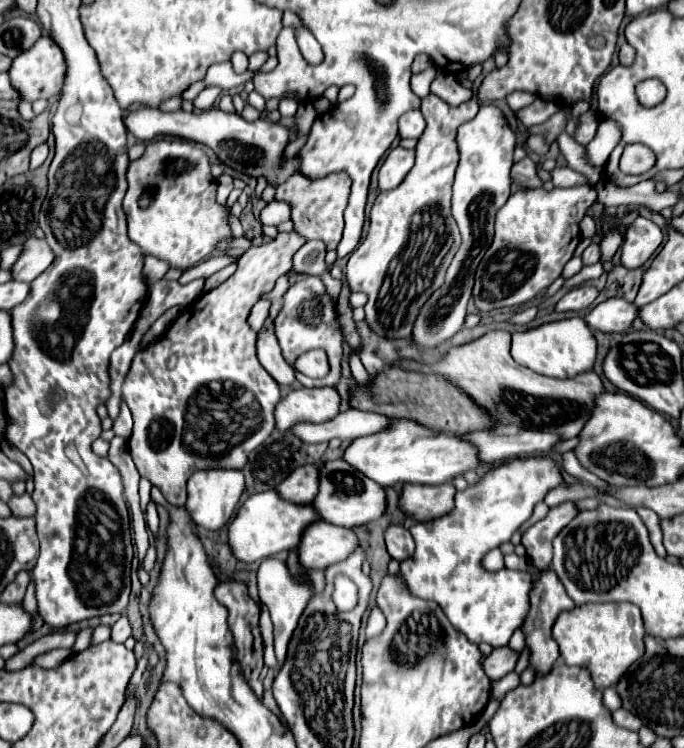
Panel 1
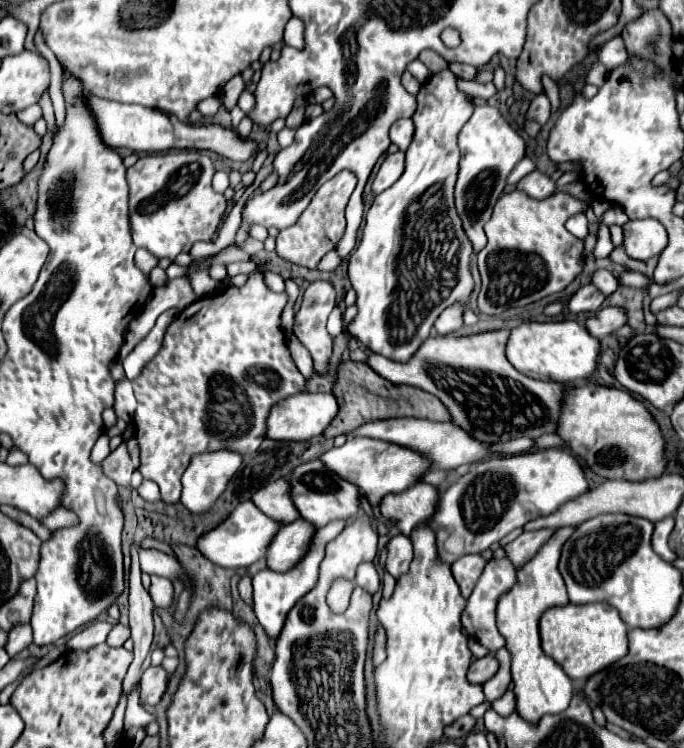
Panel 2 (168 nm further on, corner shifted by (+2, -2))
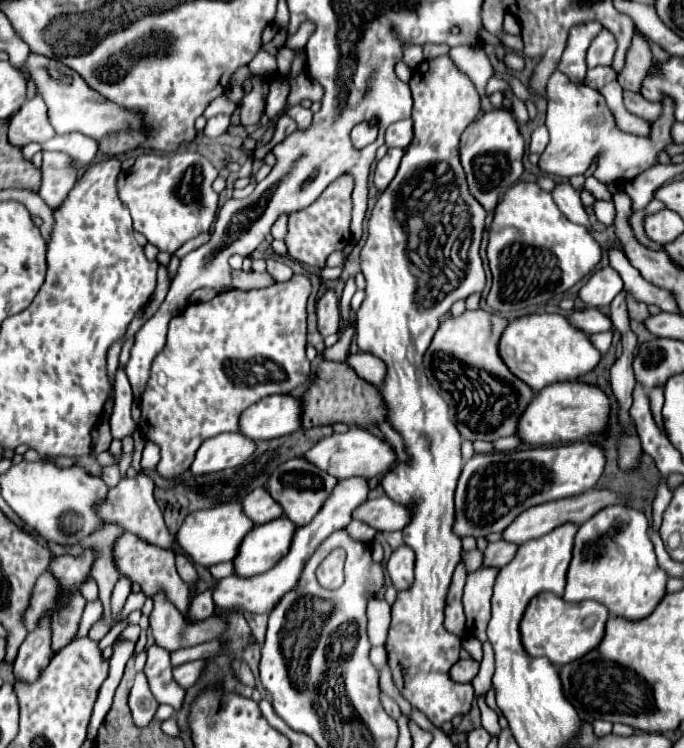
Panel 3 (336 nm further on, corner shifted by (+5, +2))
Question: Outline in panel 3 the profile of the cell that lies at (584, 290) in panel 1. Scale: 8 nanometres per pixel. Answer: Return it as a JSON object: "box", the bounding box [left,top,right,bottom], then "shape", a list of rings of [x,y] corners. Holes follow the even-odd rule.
{"box":[578,266,624,308],"shape":[[[606,266],[596,270],[588,278],[588,282],[580,288],[578,296],[586,306],[602,308],[602,306],[608,306],[622,290],[624,290],[624,282],[620,274],[614,268]]]}

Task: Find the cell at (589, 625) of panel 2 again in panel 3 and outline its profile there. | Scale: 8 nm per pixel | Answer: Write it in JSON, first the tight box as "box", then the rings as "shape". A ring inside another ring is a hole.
{"box":[520,592,608,666],"shape":[[[542,592],[536,594],[524,610],[520,622],[522,646],[526,648],[528,656],[546,656],[554,666],[568,664],[570,660],[578,660],[582,652],[590,652],[590,648],[598,644],[606,620],[608,620],[608,612],[598,602],[586,600],[586,602],[570,604],[550,592]]]}

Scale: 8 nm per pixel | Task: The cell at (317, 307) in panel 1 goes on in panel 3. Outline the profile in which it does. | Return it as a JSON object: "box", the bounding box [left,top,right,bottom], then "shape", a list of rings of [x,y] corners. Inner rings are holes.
{"box":[318,290,340,336],"shape":[[[328,290],[318,304],[318,330],[322,336],[340,330],[340,300],[334,290]]]}

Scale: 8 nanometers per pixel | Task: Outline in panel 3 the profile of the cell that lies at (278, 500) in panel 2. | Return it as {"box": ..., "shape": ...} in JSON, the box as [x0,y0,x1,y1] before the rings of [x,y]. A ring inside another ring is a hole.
{"box":[242,488,282,524],"shape":[[[256,488],[244,498],[242,510],[254,524],[264,524],[282,516],[282,508],[278,508],[278,504],[274,504],[274,500],[266,496],[264,488]]]}

